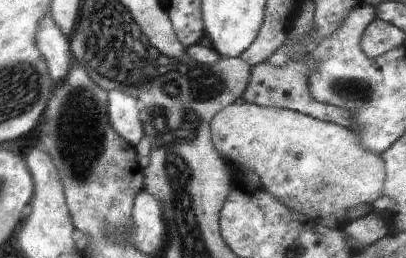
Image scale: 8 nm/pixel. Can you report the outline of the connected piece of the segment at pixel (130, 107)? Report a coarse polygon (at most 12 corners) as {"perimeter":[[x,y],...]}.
{"perimeter":[[107,91],[110,126],[137,145],[145,135],[140,101]]}

